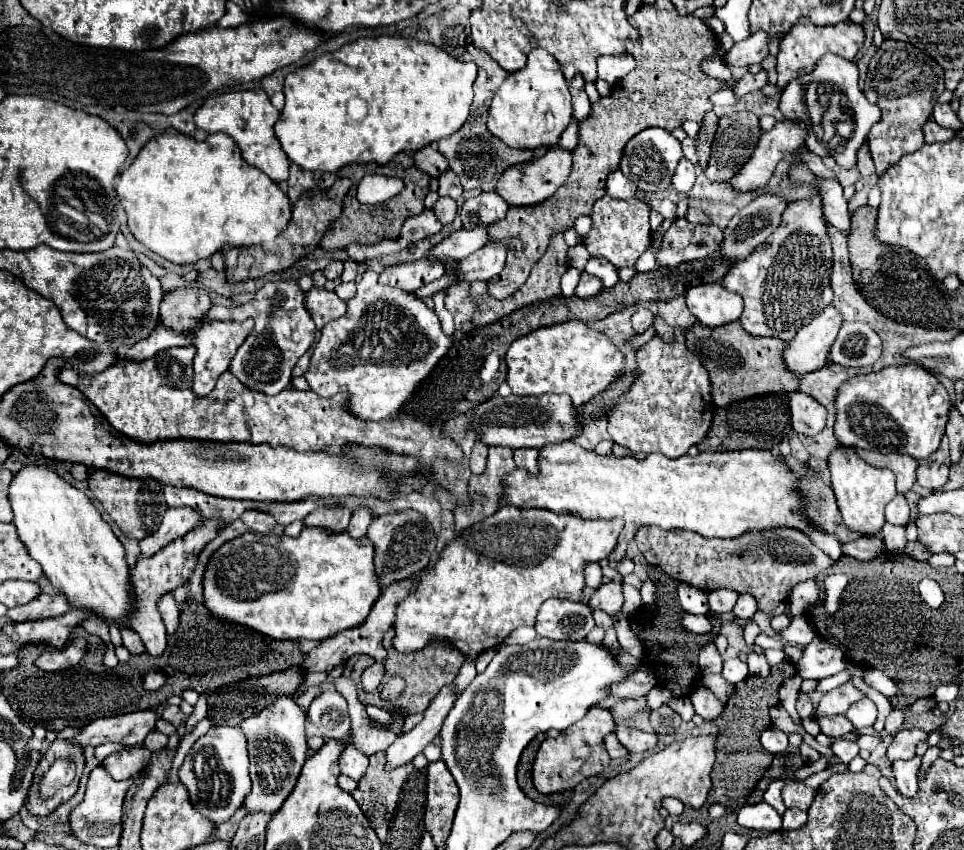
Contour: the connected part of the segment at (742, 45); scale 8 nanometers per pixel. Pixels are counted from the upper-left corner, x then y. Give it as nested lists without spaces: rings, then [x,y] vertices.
[[[756,32],[750,38],[736,42],[728,52],[724,52],[722,62],[726,66],[750,66],[762,62],[768,56],[770,38],[764,32]]]

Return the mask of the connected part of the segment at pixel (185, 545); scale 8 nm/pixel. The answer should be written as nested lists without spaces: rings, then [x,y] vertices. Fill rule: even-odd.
[[[202,522],[194,528],[194,532],[188,532],[184,538],[178,538],[174,542],[170,542],[166,548],[162,548],[158,554],[150,556],[150,558],[140,558],[140,562],[136,564],[136,568],[132,570],[132,586],[134,586],[134,596],[136,596],[136,610],[130,618],[132,630],[136,630],[146,646],[146,652],[152,656],[160,656],[164,652],[166,646],[166,630],[164,630],[164,622],[160,618],[160,612],[156,610],[156,602],[160,600],[162,594],[170,592],[172,588],[180,586],[184,580],[190,578],[194,566],[196,566],[196,558],[198,552],[204,548],[206,542],[210,542],[216,532],[218,532],[218,522]]]

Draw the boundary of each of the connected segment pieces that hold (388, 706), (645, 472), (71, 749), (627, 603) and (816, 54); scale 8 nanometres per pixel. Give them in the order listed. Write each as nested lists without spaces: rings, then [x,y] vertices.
[[[388,630],[388,632],[384,634],[384,640],[382,640],[382,646],[384,646],[386,652],[388,652],[388,656],[384,658],[384,670],[386,670],[386,676],[398,674],[398,676],[402,676],[402,678],[406,680],[406,694],[404,694],[398,702],[384,702],[384,700],[380,700],[378,690],[374,690],[374,692],[362,690],[362,672],[364,672],[368,666],[374,664],[374,658],[372,658],[372,656],[364,656],[364,654],[352,656],[352,658],[344,664],[344,676],[352,678],[352,680],[356,682],[356,686],[358,686],[358,696],[360,696],[360,700],[362,700],[364,704],[382,706],[384,710],[390,710],[390,712],[406,712],[406,714],[424,712],[424,710],[428,708],[428,702],[430,702],[444,686],[448,686],[448,684],[456,678],[456,674],[458,674],[458,670],[460,670],[460,666],[464,664],[466,658],[464,658],[454,646],[444,644],[444,642],[434,642],[434,644],[426,646],[424,650],[420,650],[420,652],[416,652],[416,654],[400,654],[400,652],[396,652],[396,650],[392,648],[392,636],[394,636],[394,632]]]
[[[572,440],[544,446],[538,458],[540,474],[528,476],[524,470],[514,470],[506,478],[506,502],[520,508],[546,508],[552,512],[572,512],[582,518],[622,518],[626,528],[620,534],[616,552],[610,554],[612,566],[624,556],[626,544],[634,538],[640,526],[658,526],[658,528],[682,528],[702,534],[704,538],[738,538],[748,530],[774,530],[778,526],[800,530],[808,534],[814,546],[826,552],[832,560],[842,556],[842,542],[836,534],[814,526],[806,516],[808,502],[802,498],[800,478],[780,456],[774,456],[770,450],[740,450],[740,452],[700,452],[698,456],[684,454],[682,458],[670,460],[664,454],[648,454],[642,460],[638,458],[614,458],[612,454],[598,456],[574,444]]]
[[[58,738],[54,740],[54,744],[50,744],[48,752],[46,754],[60,754],[60,756],[76,756],[74,760],[78,760],[76,764],[80,766],[80,770],[84,770],[84,764],[86,764],[86,758],[84,758],[84,750],[80,750],[80,746],[72,746],[72,740],[70,738]]]
[[[624,584],[622,586],[622,594],[624,594],[624,606],[622,606],[622,612],[632,616],[640,606],[642,606],[642,598],[640,598],[640,592],[630,586],[630,584]]]
[[[800,18],[800,22],[796,22],[796,26],[792,26],[792,30],[780,42],[780,52],[776,56],[778,86],[784,88],[792,78],[800,78],[808,74],[814,68],[814,64],[822,58],[822,54],[826,52],[838,54],[846,60],[854,60],[862,42],[864,42],[864,30],[860,24],[840,22],[834,26],[814,26],[808,18]]]

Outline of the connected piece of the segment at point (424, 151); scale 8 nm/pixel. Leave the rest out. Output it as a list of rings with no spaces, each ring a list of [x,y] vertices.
[[[430,144],[414,152],[414,164],[416,164],[422,172],[426,172],[428,176],[436,176],[436,178],[438,178],[444,170],[448,170],[446,158],[444,158],[434,146],[430,146]]]

